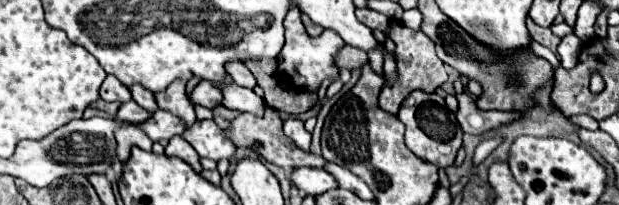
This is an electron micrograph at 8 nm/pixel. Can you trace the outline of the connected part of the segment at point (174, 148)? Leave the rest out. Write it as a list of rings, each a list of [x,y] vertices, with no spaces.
[[[175,136],[173,140],[169,140],[167,148],[165,148],[165,154],[167,156],[177,156],[181,160],[185,160],[195,172],[201,172],[201,164],[199,164],[199,156],[197,152],[193,150],[193,146],[189,146],[189,142],[185,142],[181,136]]]

